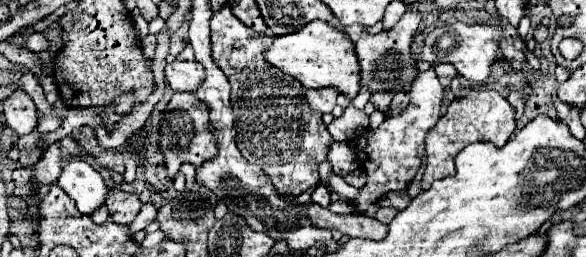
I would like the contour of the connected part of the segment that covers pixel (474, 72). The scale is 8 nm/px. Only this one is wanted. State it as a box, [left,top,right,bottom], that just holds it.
[414,23,502,83]

